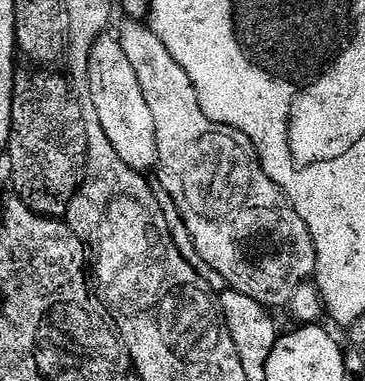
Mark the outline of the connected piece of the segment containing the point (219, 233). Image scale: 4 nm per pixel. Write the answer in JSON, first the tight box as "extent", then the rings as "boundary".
{"extent":[116,22,314,306],"boundary":[[[126,22],[123,25],[122,33],[117,33],[116,39],[136,72],[136,82],[144,92],[144,102],[152,112],[158,155],[157,187],[162,187],[170,195],[199,258],[223,280],[227,289],[247,295],[263,306],[289,305],[295,290],[314,274],[314,244],[300,214],[296,214],[285,194],[275,186],[272,178],[268,178],[254,143],[243,132],[212,122],[204,110],[200,110],[188,74],[184,74],[181,66],[168,54],[153,27],[142,22]]]}

